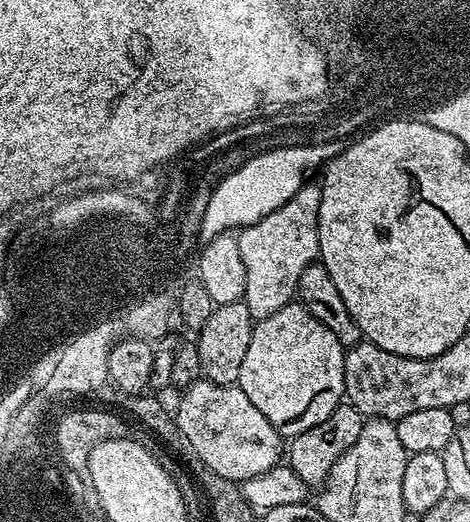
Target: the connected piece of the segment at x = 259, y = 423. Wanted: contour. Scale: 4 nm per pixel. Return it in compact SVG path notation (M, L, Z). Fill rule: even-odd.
M208 380L192 382L184 387L175 409L175 421L188 449L197 453L197 462L211 468L219 476L240 483L278 465L283 458L283 439L271 428L267 416L247 400L240 386L224 386Z

